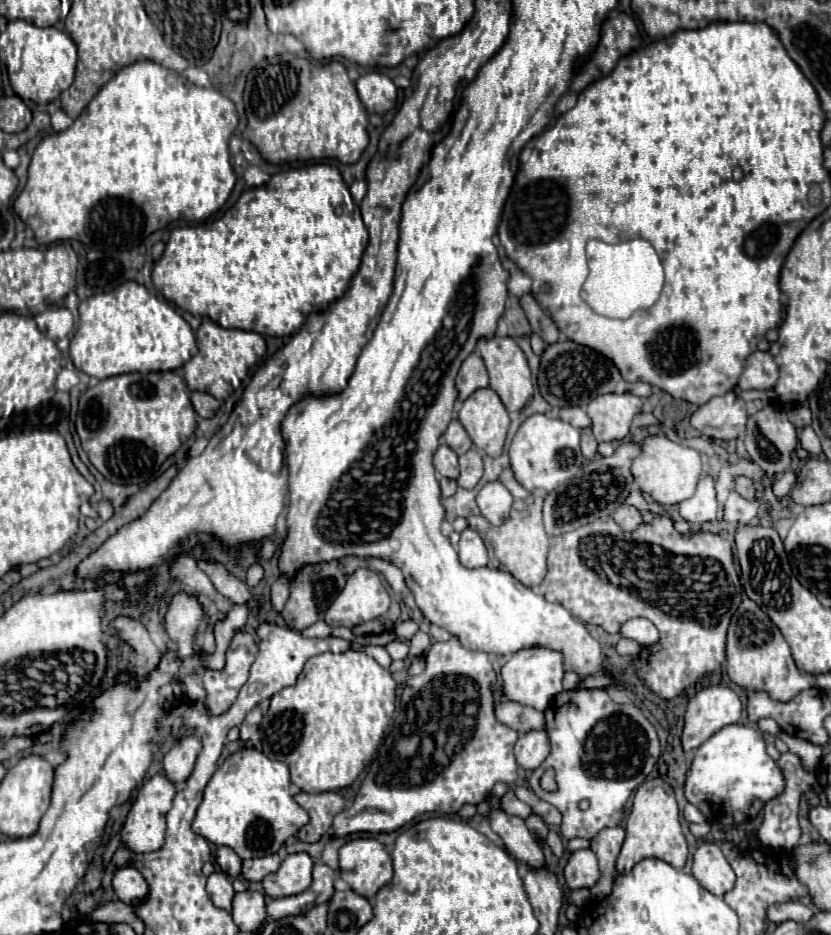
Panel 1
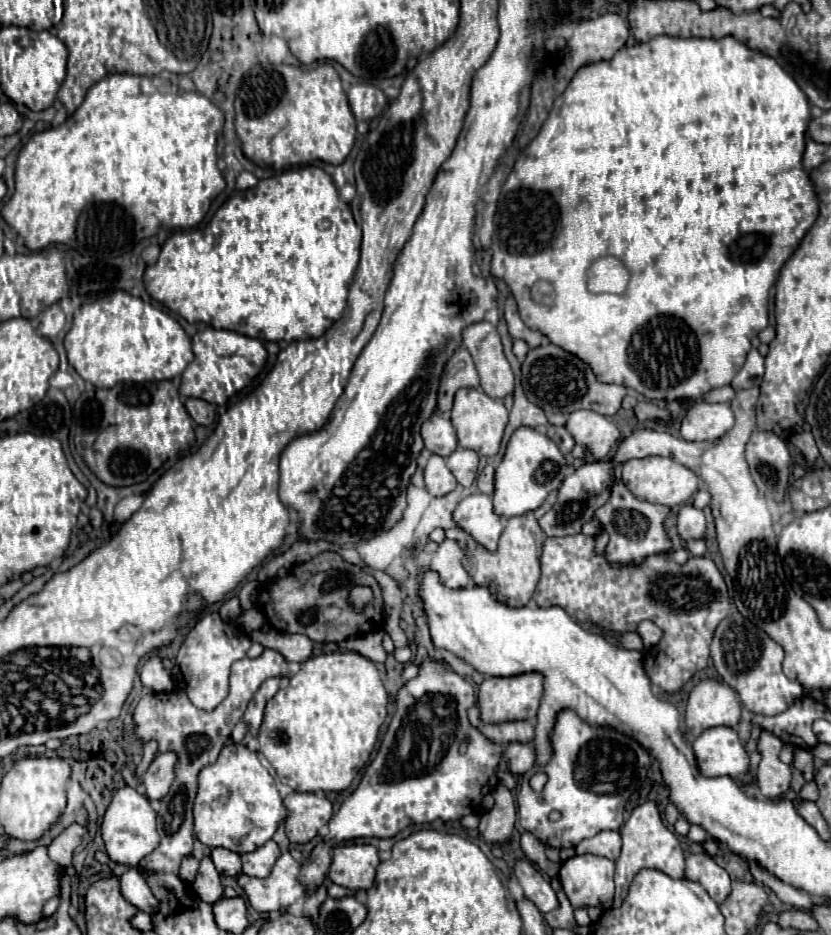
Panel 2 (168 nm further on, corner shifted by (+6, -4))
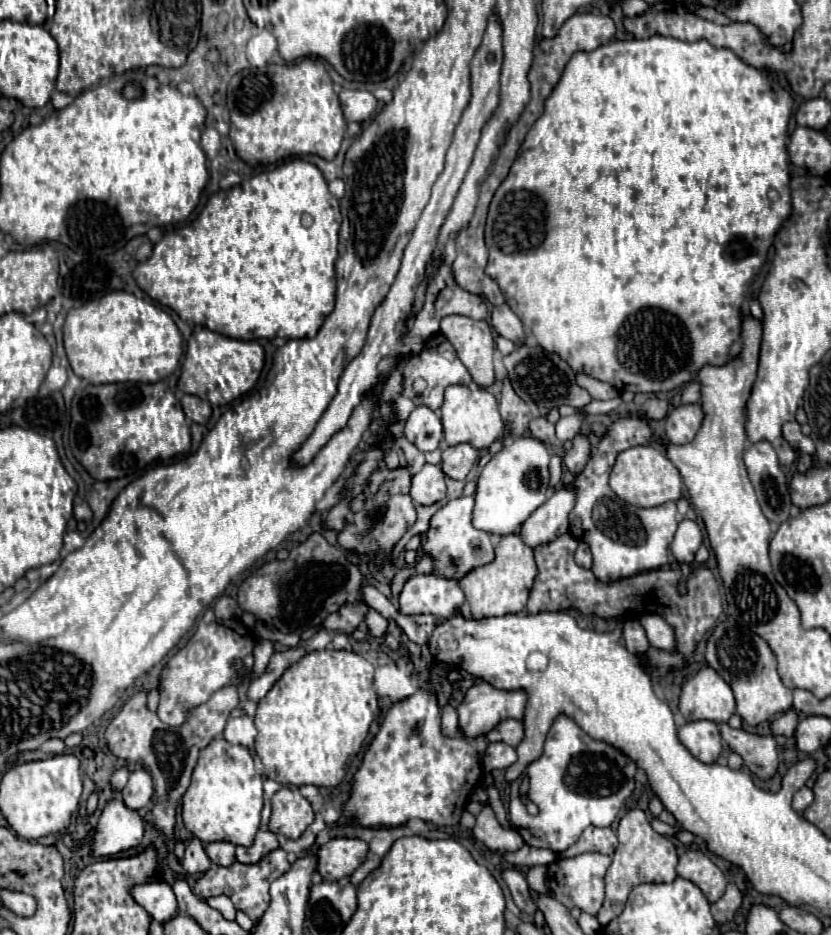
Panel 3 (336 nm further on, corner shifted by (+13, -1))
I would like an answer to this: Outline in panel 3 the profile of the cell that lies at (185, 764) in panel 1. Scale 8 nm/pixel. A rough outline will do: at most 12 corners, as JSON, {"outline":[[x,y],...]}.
{"outline":[[146,768],[130,774],[122,800],[142,810],[154,794],[152,774]]}

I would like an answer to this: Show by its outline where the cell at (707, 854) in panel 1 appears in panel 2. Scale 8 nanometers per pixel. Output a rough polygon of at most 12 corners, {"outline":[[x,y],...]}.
{"outline":[[707,853],[687,857],[685,877],[717,903],[731,893],[729,873]]}

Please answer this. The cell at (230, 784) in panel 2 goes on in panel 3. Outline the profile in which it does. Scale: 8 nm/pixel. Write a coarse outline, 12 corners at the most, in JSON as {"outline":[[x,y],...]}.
{"outline":[[216,738],[182,798],[186,830],[250,846],[264,806],[244,746]]}

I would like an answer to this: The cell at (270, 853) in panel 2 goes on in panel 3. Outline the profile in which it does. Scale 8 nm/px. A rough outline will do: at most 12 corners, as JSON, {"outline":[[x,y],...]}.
{"outline":[[260,830],[250,848],[236,848],[236,860],[256,864],[276,848],[276,836]]}

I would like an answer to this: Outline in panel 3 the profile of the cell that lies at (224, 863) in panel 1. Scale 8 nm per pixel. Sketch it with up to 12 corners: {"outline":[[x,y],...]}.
{"outline":[[230,842],[204,844],[218,866],[232,866],[236,846]]}

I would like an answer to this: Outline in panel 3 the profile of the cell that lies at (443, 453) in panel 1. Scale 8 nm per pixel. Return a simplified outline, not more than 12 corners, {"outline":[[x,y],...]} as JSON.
{"outline":[[440,466],[412,476],[410,496],[424,506],[446,498]]}

